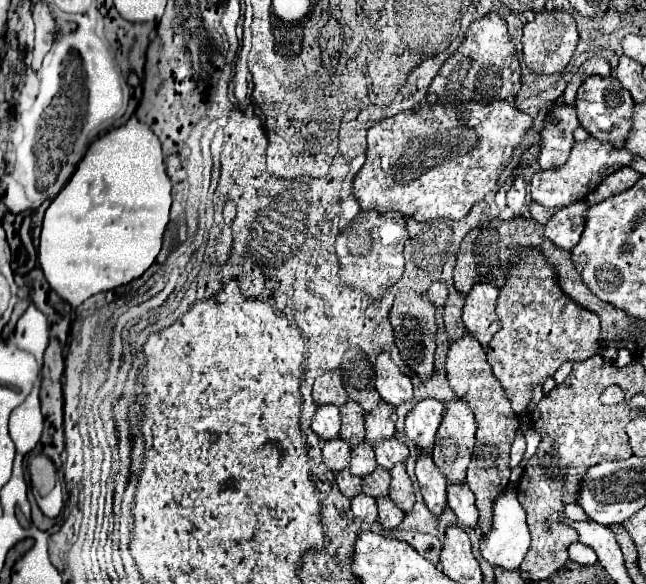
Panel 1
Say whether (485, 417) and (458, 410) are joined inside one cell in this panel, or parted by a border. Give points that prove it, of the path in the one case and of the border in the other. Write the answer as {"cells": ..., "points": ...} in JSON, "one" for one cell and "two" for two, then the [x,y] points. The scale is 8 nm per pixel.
{"cells":"two","points":[[458,398],[465,400],[469,404],[477,424],[475,444],[474,448],[472,448],[470,464],[468,464],[466,481]]}

